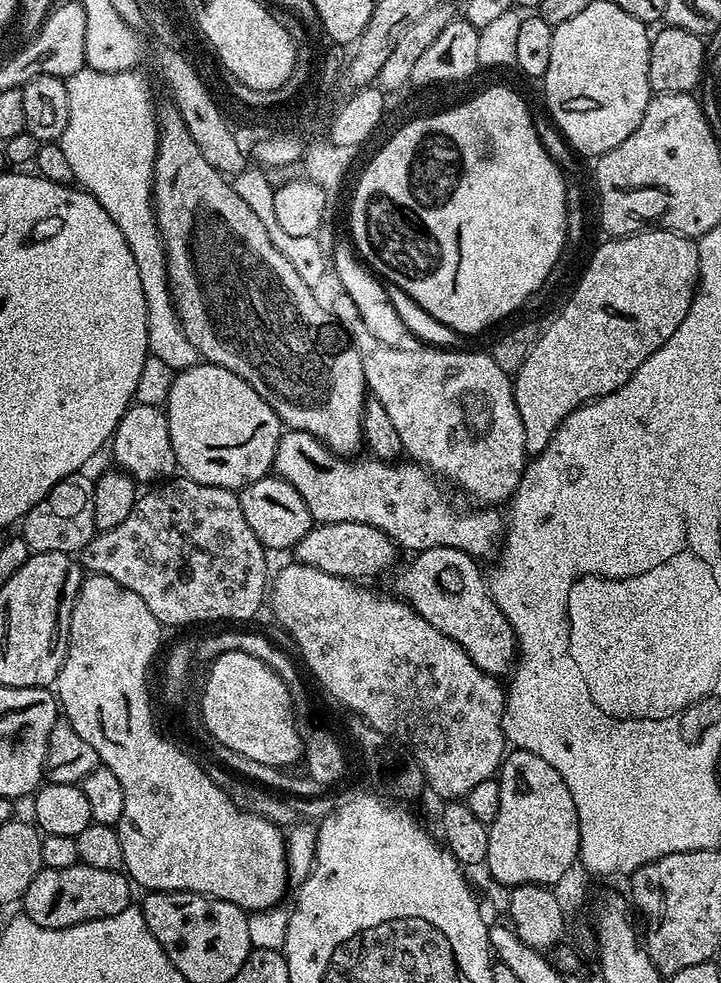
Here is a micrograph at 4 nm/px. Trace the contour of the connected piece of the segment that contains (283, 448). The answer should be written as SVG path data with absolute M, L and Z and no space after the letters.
M288 430L280 437L272 466L275 475L290 482L290 486L294 486L294 490L302 494L316 524L362 522L366 526L382 530L382 534L389 536L401 549L409 548L409 553L412 554L434 546L450 546L475 556L477 561L485 562L484 560L488 559L491 561L499 553L504 542L506 520L501 513L500 516L496 513L499 511L495 507L471 506L472 508L464 508L459 512L458 509L452 508L451 502L448 501L448 496L444 493L445 485L419 464L389 462L375 458L356 459L360 458L348 459L331 452L325 444L310 434Z

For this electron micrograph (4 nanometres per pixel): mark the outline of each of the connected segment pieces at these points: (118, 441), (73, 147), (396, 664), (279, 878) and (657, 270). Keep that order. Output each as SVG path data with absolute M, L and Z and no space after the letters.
M133 403L118 422L110 441L111 448L112 456L116 459L115 467L144 486L169 479L178 468L174 446L170 446L170 426L164 408Z
M84 67L78 74L67 77L66 83L70 94L70 122L66 122L66 130L58 141L73 171L73 181L83 191L95 198L98 206L114 218L114 222L122 230L122 238L126 238L126 246L130 246L130 254L134 254L134 262L138 262L138 275L142 281L142 294L146 294L146 322L148 323L148 350L151 355L162 358L166 366L173 370L189 368L197 363L198 357L190 338L176 317L176 305L172 302L172 291L168 289L168 267L164 243L156 225L156 209L152 206L152 175L158 150L160 125L158 123L157 105L152 105L152 92L148 84L139 76L139 71L131 72L99 72Z
M291 563L286 565L277 576L275 573L271 577L270 608L272 604L272 612L276 615L277 622L292 635L293 642L300 647L300 652L304 655L304 660L308 663L313 678L338 703L348 708L349 713L361 716L374 730L381 731L382 734L391 737L397 744L407 749L411 758L419 764L427 787L429 789L432 787L441 796L441 801L459 801L461 798L467 797L468 792L474 790L474 786L478 786L478 782L493 779L499 773L500 765L504 763L506 755L506 741L502 730L506 699L505 685L497 677L486 674L481 668L474 666L474 662L466 654L466 650L462 650L462 646L458 646L458 642L454 642L450 638L446 638L446 634L434 630L434 626L430 626L430 622L426 622L426 618L422 618L422 614L415 612L409 604L404 603L395 595L379 596L378 593L371 592L368 588L360 588L364 586L359 583L343 580L340 576L331 576L309 564Z
M89 575L81 583L80 593L76 595L74 610L70 614L70 630L68 631L68 649L66 658L62 662L62 670L58 674L54 685L55 695L58 697L59 707L62 709L63 719L78 730L79 736L90 746L94 746L94 754L98 754L100 764L108 768L118 778L125 794L122 805L122 818L114 825L118 838L122 842L122 858L124 859L123 871L133 885L141 884L148 892L197 892L203 896L213 896L216 900L230 902L249 914L253 912L265 912L281 903L284 891L290 888L288 879L288 846L285 833L282 828L272 821L268 821L258 814L246 813L234 806L230 798L226 796L211 780L205 765L202 766L192 756L187 756L176 744L171 744L162 733L156 729L156 720L152 717L152 700L148 697L148 667L160 648L160 631L162 625L158 618L146 610L146 602L134 594L134 590L126 590L114 582L114 578Z
M649 230L634 232L631 236L608 238L605 241L605 244L597 246L596 253L589 258L588 265L585 266L584 273L581 274L580 281L577 282L576 289L572 292L572 297L564 304L564 309L549 322L548 328L546 324L534 350L530 350L524 365L514 373L512 381L514 402L518 406L518 418L522 418L522 434L526 434L526 450L529 454L537 454L546 450L550 438L556 433L560 423L575 408L581 408L590 400L599 400L601 396L626 386L626 382L632 377L634 370L638 370L638 366L642 366L642 362L646 362L646 358L650 358L650 354L654 354L654 350L661 348L666 342L666 338L670 338L670 334L674 334L674 330L678 330L678 326L682 326L682 318L686 318L692 300L696 296L696 290L700 283L700 250L695 239L680 236L677 232Z

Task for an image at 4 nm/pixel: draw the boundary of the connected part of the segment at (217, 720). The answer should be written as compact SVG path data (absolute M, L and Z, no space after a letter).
M223 652L221 656L216 657L216 659L208 665L202 683L204 683L204 693L200 692L198 696L200 719L203 727L205 729L208 727L209 734L220 743L219 747L221 749L229 748L230 750L234 750L234 754L242 754L242 758L250 758L250 762L262 762L266 766L274 766L275 768L282 769L287 769L289 766L292 766L288 764L294 763L295 760L297 763L297 761L303 757L304 737L301 729L298 727L298 720L296 724L296 715L298 715L298 712L290 698L288 688L282 682L282 678L278 678L276 668L266 666L266 662L262 662L258 658L250 658L250 654L246 654L245 652Z

